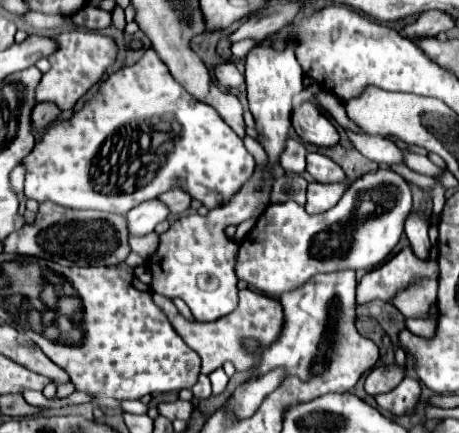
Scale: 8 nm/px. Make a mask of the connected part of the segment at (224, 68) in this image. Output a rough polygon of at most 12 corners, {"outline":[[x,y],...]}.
{"outline":[[219,63],[213,77],[219,87],[235,89],[245,77],[233,63]]}

